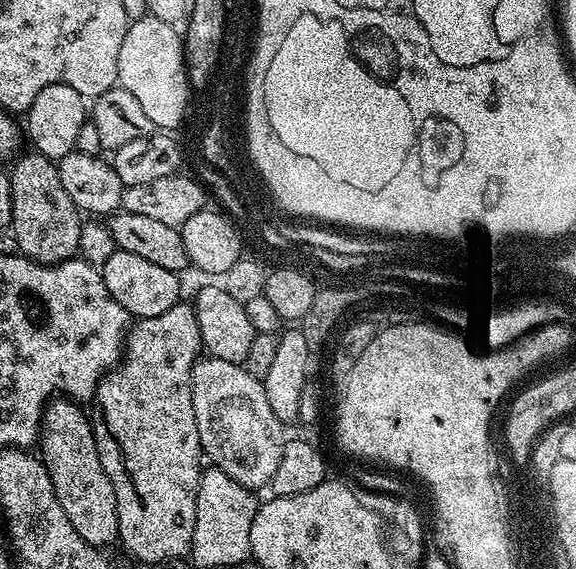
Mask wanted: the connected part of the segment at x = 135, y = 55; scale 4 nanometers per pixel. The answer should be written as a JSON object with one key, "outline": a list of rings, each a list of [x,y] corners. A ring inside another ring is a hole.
{"outline":[[[150,16],[134,19],[125,32],[125,40],[121,40],[121,56],[117,58],[118,85],[125,92],[130,92],[141,104],[149,120],[163,132],[174,131],[174,126],[184,125],[183,105],[187,98],[187,89],[191,86],[188,78],[187,59],[184,57],[184,39],[174,25],[165,20],[157,20]]]}

